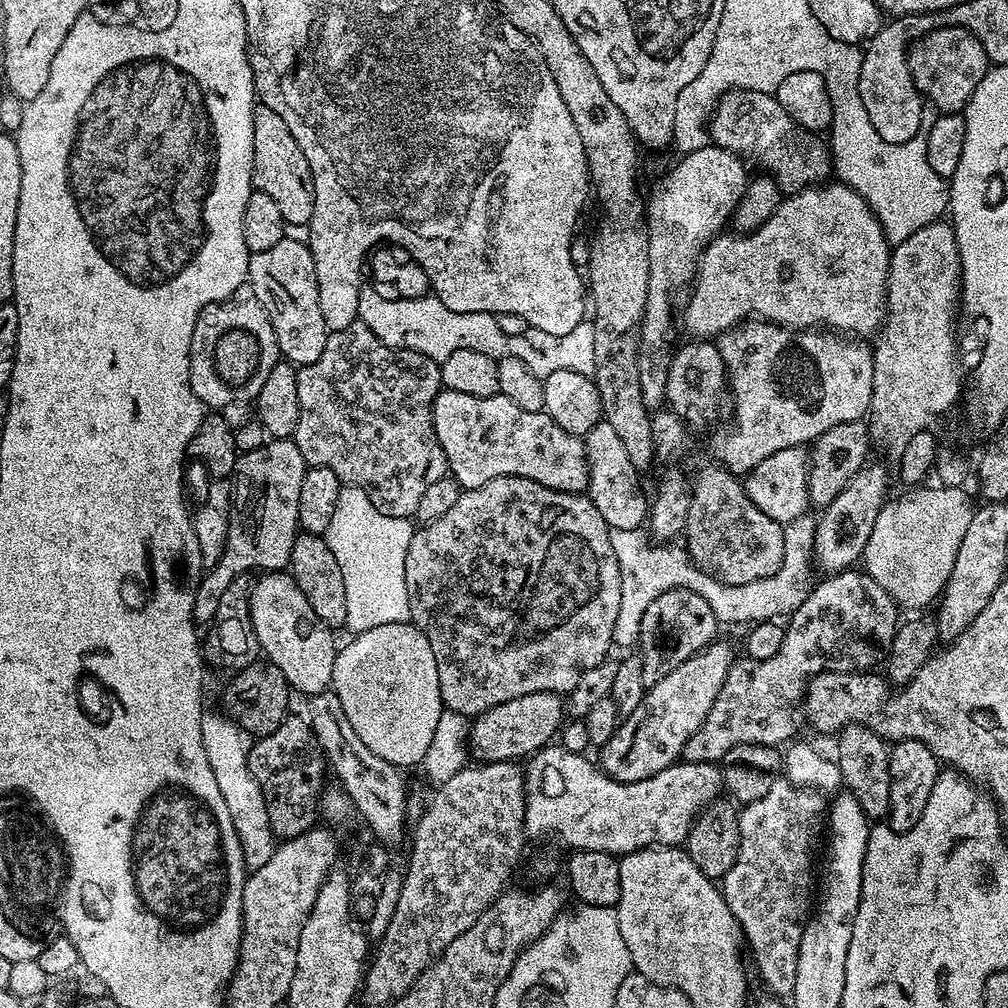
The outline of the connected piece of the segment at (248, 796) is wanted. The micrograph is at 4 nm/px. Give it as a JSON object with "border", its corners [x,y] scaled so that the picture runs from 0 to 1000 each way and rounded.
{"border":[[[203,705],[200,712],[200,740],[204,740],[204,752],[208,755],[208,764],[212,764],[212,772],[224,796],[224,804],[228,804],[232,823],[236,823],[236,831],[242,843],[242,856],[247,862],[253,863],[268,855],[270,844],[276,840],[276,833],[266,820],[266,801],[257,778],[250,772],[250,765],[246,762],[246,749],[252,734],[245,724],[215,706]]]}

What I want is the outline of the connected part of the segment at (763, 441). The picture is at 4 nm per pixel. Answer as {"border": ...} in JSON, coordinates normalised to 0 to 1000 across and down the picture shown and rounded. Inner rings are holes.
{"border":[[[743,315],[728,325],[722,326],[713,334],[712,344],[715,349],[722,351],[718,355],[720,377],[724,382],[724,397],[730,400],[730,422],[723,429],[718,429],[710,437],[710,452],[715,461],[727,470],[741,470],[756,458],[756,454],[764,454],[764,450],[772,450],[772,446],[781,444],[793,444],[805,441],[806,438],[813,435],[819,427],[831,423],[835,419],[847,419],[857,417],[862,412],[865,403],[865,376],[867,375],[867,363],[865,362],[865,345],[856,336],[838,335],[833,331],[826,331],[821,327],[799,327],[787,325],[776,321],[768,321],[757,315]],[[746,349],[758,349],[758,357],[753,357]]]}

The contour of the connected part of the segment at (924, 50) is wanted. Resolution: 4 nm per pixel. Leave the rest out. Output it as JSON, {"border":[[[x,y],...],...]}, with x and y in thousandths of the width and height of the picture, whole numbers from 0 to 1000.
{"border":[[[932,26],[926,32],[921,32],[913,40],[913,45],[903,52],[903,75],[907,80],[907,86],[914,96],[921,95],[921,99],[930,107],[933,113],[952,113],[960,103],[962,93],[974,81],[974,77],[982,69],[982,64],[970,38],[962,34],[957,28],[947,26]]]}

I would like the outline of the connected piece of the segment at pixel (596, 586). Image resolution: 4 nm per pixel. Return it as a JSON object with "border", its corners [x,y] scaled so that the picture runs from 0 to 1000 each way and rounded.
{"border":[[[513,472],[490,474],[486,478],[482,478],[482,482],[457,487],[454,498],[450,498],[450,502],[446,502],[446,506],[442,506],[442,510],[438,510],[438,514],[414,523],[410,527],[407,534],[407,546],[403,546],[403,581],[405,582],[405,596],[409,610],[408,618],[412,619],[417,628],[427,637],[427,645],[431,645],[431,657],[435,657],[435,681],[438,685],[438,696],[445,707],[453,706],[456,710],[471,712],[498,696],[506,696],[510,692],[518,692],[522,688],[534,688],[535,687],[565,688],[569,685],[569,681],[573,681],[573,677],[577,673],[577,669],[581,669],[581,665],[589,665],[589,661],[593,661],[593,657],[604,654],[606,647],[603,646],[608,646],[609,643],[607,637],[609,617],[613,617],[613,605],[617,601],[617,569],[615,568],[615,559],[611,553],[613,544],[612,541],[607,541],[606,531],[608,532],[608,529],[597,514],[597,510],[593,510],[593,502],[589,502],[589,498],[584,496],[582,491],[573,488],[555,488],[549,484],[538,482],[526,474],[514,474]]]}

